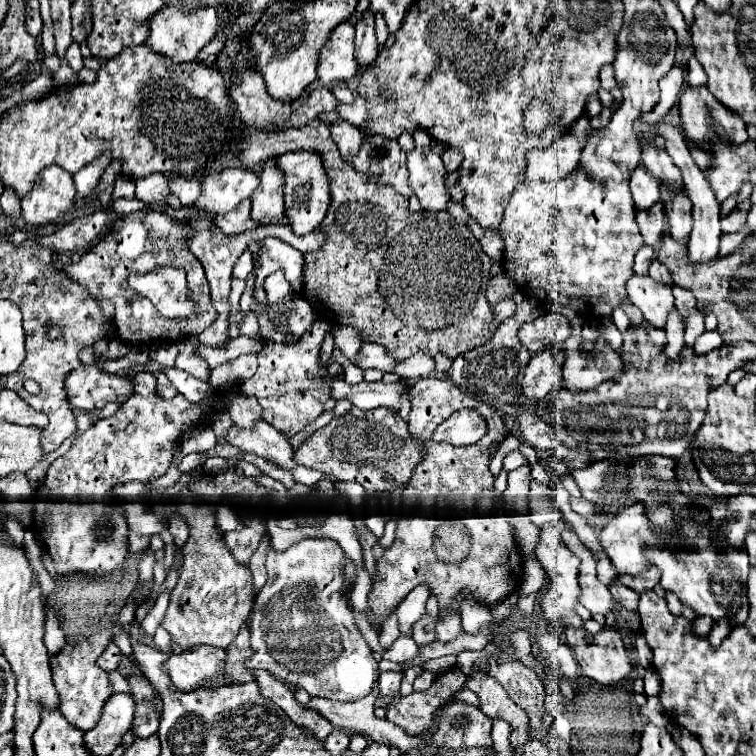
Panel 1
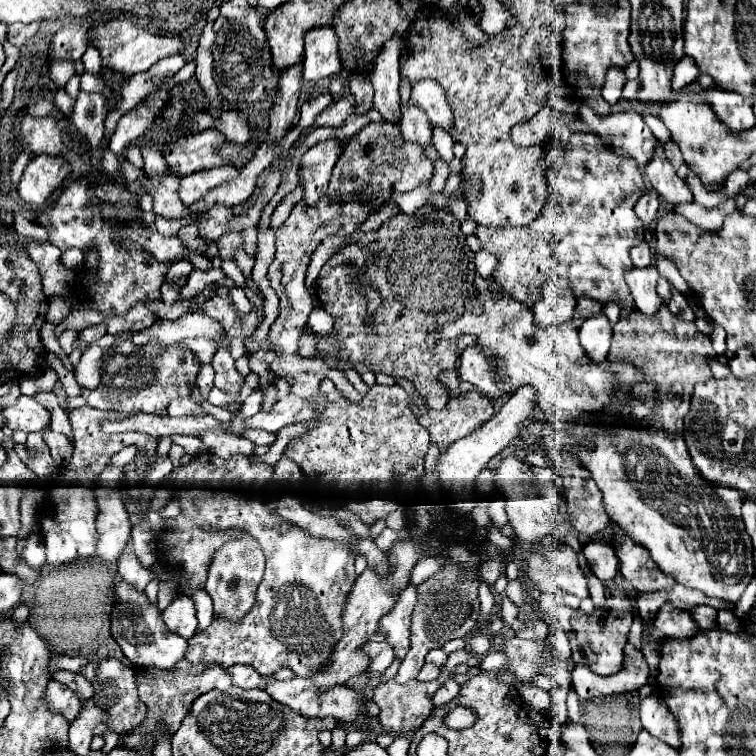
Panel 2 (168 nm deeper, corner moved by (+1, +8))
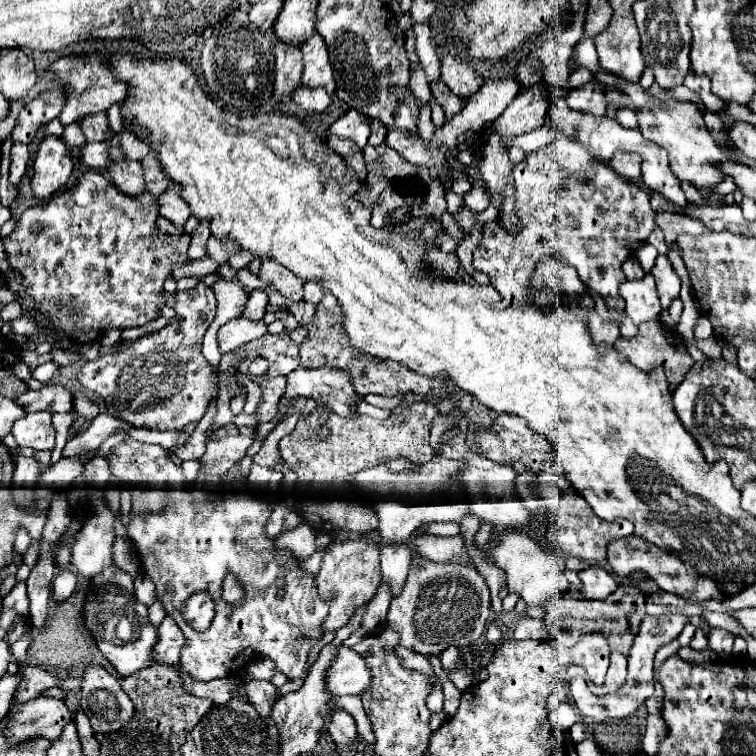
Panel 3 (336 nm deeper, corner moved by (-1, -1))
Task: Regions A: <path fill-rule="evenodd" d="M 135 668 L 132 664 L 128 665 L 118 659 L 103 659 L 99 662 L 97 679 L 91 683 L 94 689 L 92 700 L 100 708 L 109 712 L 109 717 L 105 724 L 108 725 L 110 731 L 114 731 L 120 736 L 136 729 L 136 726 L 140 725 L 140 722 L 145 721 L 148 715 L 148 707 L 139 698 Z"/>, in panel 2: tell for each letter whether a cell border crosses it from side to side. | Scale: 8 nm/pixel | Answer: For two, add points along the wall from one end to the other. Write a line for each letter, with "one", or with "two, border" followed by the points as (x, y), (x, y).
A: one

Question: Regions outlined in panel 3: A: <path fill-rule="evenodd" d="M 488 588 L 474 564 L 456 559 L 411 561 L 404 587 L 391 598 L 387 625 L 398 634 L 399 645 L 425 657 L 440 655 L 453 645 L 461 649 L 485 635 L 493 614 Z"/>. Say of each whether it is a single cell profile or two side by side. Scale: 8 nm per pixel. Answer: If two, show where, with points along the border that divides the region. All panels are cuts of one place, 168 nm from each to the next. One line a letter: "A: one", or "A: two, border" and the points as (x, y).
A: one

